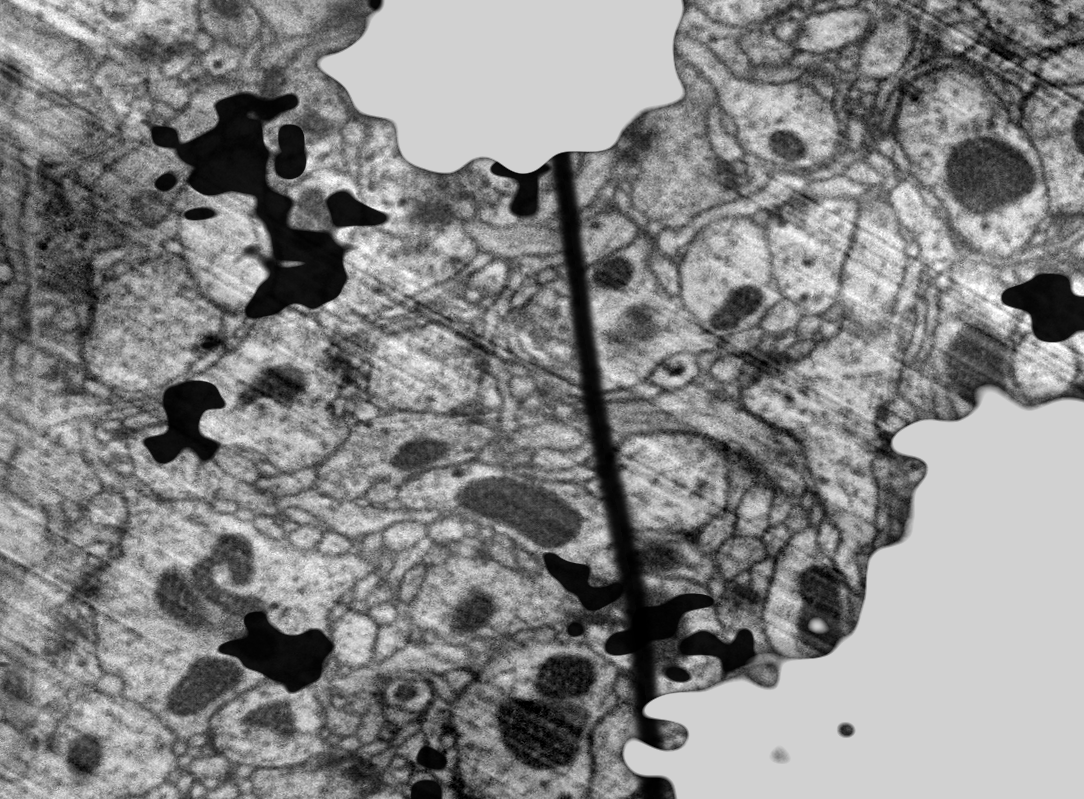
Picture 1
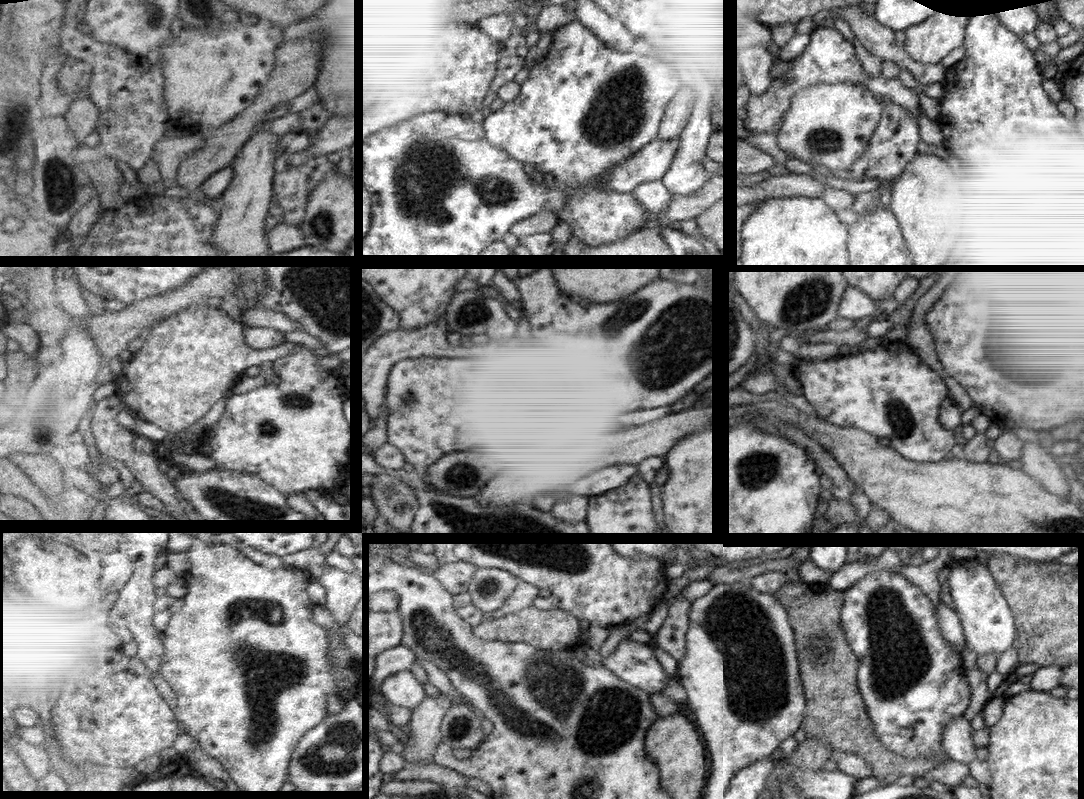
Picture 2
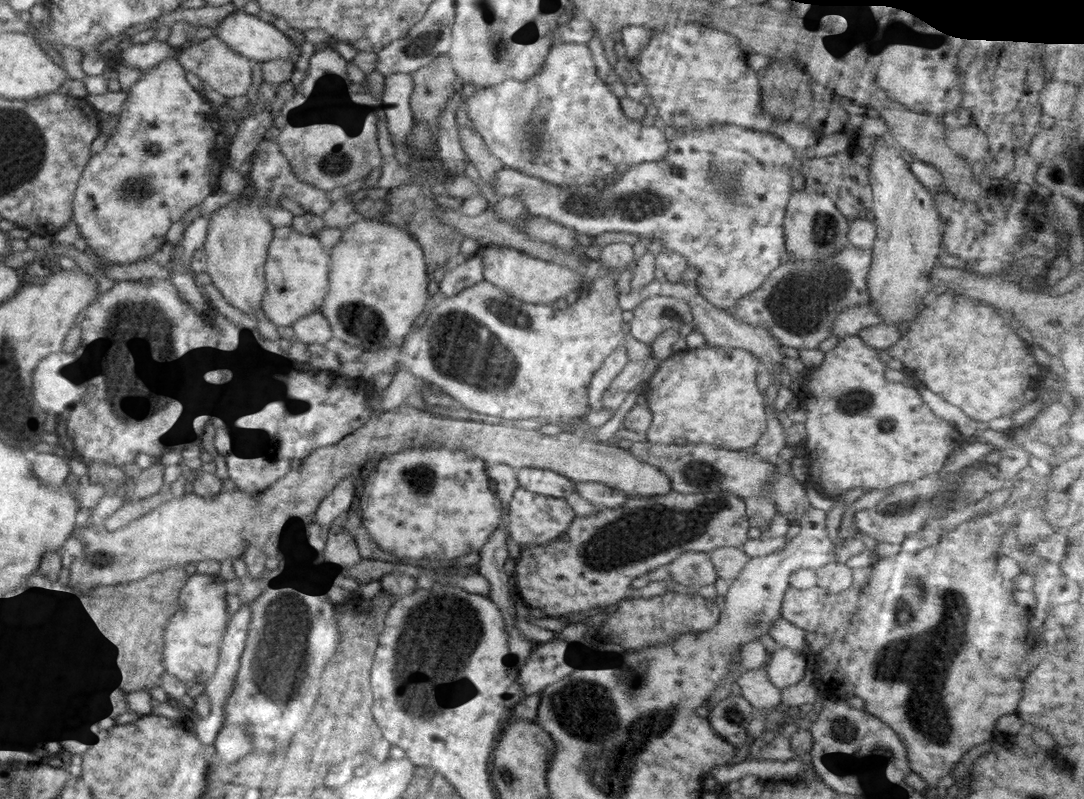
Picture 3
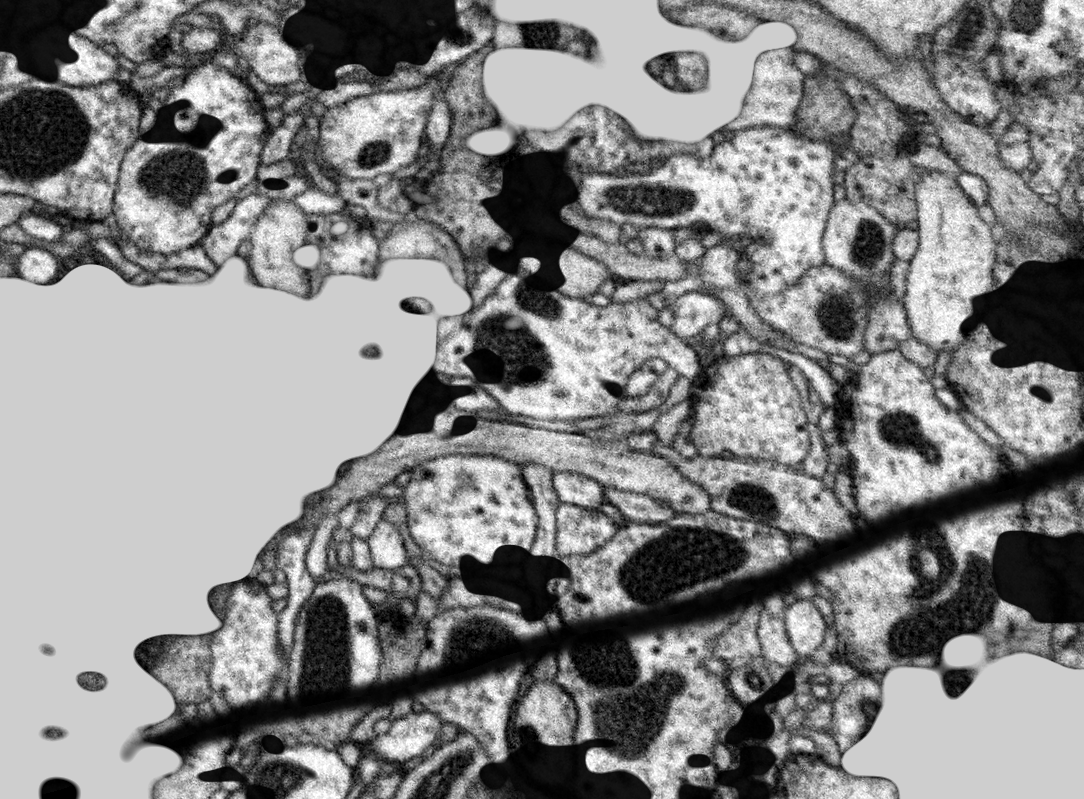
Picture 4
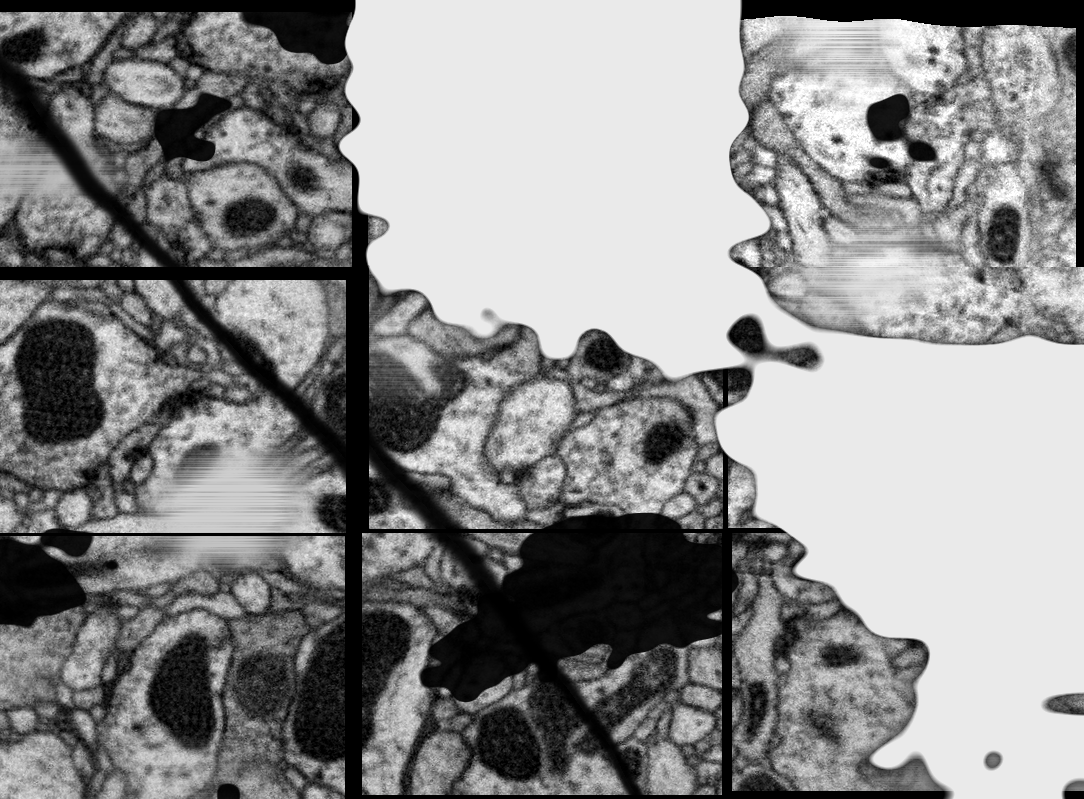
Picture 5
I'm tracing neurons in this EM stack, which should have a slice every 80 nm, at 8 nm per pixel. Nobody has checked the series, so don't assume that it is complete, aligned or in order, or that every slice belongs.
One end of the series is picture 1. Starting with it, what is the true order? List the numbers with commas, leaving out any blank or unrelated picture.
1, 4, 3, 2, 5

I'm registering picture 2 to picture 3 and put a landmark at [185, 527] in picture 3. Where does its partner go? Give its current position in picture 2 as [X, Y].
[994, 499]

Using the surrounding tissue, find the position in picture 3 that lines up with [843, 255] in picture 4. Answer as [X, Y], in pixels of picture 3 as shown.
[799, 250]

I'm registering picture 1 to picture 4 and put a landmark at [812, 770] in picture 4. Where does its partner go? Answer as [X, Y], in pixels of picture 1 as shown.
[344, 767]

